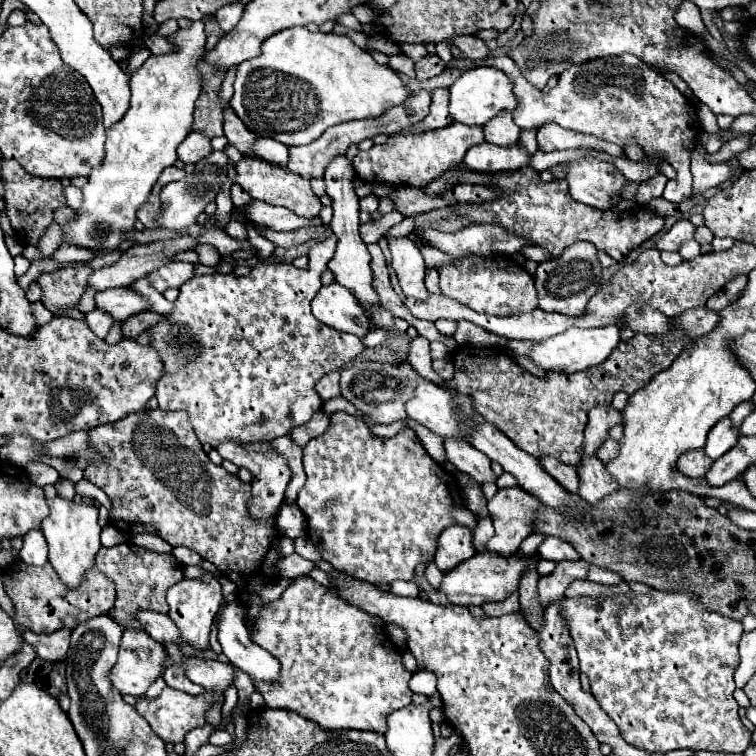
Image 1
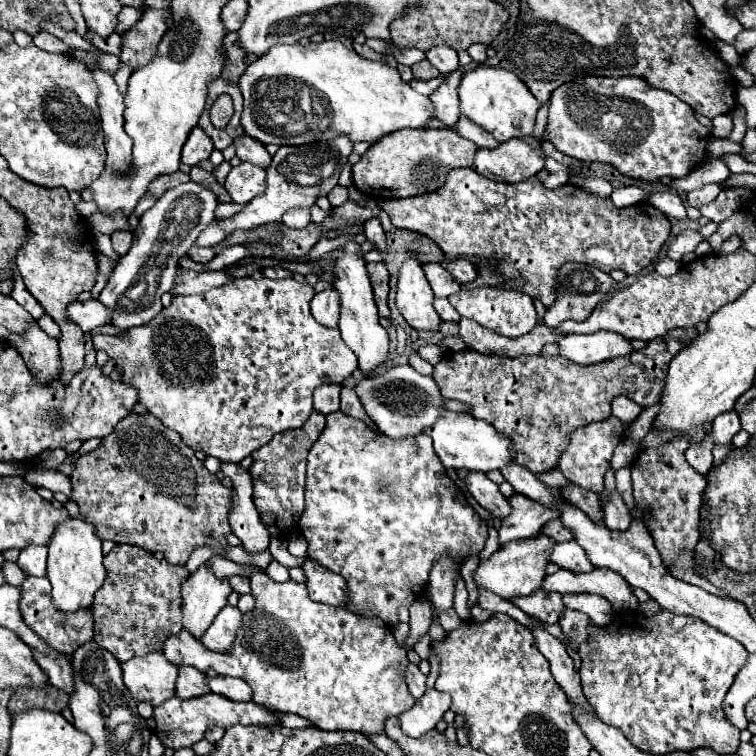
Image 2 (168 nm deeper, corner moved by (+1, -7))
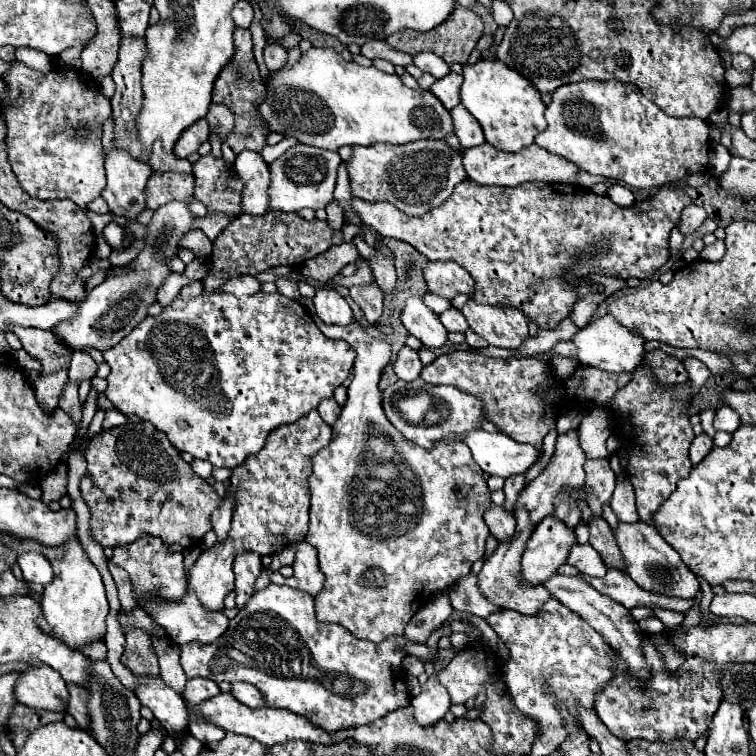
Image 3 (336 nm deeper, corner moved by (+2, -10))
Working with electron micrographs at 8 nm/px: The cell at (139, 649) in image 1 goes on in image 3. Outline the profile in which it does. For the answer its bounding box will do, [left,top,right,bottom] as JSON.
[136,675,188,735]

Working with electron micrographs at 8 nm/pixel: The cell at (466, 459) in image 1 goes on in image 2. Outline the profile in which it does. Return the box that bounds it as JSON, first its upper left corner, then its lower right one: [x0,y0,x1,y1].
[465,472,509,518]

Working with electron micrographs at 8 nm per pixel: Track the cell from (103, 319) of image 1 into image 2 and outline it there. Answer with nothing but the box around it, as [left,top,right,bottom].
[93,278,357,462]

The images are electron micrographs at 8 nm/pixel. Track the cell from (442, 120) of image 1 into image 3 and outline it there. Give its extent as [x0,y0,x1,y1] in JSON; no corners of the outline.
[432,73,462,111]

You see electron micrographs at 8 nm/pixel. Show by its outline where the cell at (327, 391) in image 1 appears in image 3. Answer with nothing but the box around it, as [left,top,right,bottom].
[318,399,340,425]

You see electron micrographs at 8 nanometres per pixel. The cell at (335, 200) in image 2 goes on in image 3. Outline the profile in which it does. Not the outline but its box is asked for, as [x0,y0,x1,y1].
[326,199,344,229]

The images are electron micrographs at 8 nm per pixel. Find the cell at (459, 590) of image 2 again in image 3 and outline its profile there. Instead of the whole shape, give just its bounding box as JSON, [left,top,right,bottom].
[306,315,490,643]

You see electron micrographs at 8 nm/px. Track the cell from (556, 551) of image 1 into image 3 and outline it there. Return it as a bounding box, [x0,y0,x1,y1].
[568,543,608,577]

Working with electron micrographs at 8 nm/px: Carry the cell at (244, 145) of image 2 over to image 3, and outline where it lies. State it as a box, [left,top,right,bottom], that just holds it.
[234,151,270,215]

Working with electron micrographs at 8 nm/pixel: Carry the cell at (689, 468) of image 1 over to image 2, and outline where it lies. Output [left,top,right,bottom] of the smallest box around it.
[685,428,713,474]

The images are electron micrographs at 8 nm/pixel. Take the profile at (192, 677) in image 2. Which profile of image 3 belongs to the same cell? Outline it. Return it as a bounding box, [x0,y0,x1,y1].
[182,677,220,705]

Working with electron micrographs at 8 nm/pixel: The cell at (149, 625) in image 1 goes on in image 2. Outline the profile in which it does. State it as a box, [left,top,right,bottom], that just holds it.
[165,570,433,734]

